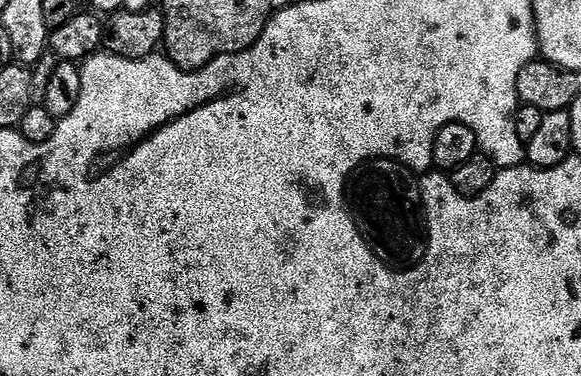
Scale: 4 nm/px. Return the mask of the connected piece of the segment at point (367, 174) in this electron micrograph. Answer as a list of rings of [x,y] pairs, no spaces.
[[[375,159],[353,169],[346,183],[346,210],[350,212],[351,219],[358,225],[359,233],[366,238],[372,255],[395,271],[412,269],[426,258],[426,238],[420,224],[420,193],[415,182],[413,185],[410,180],[411,174],[398,162]]]

